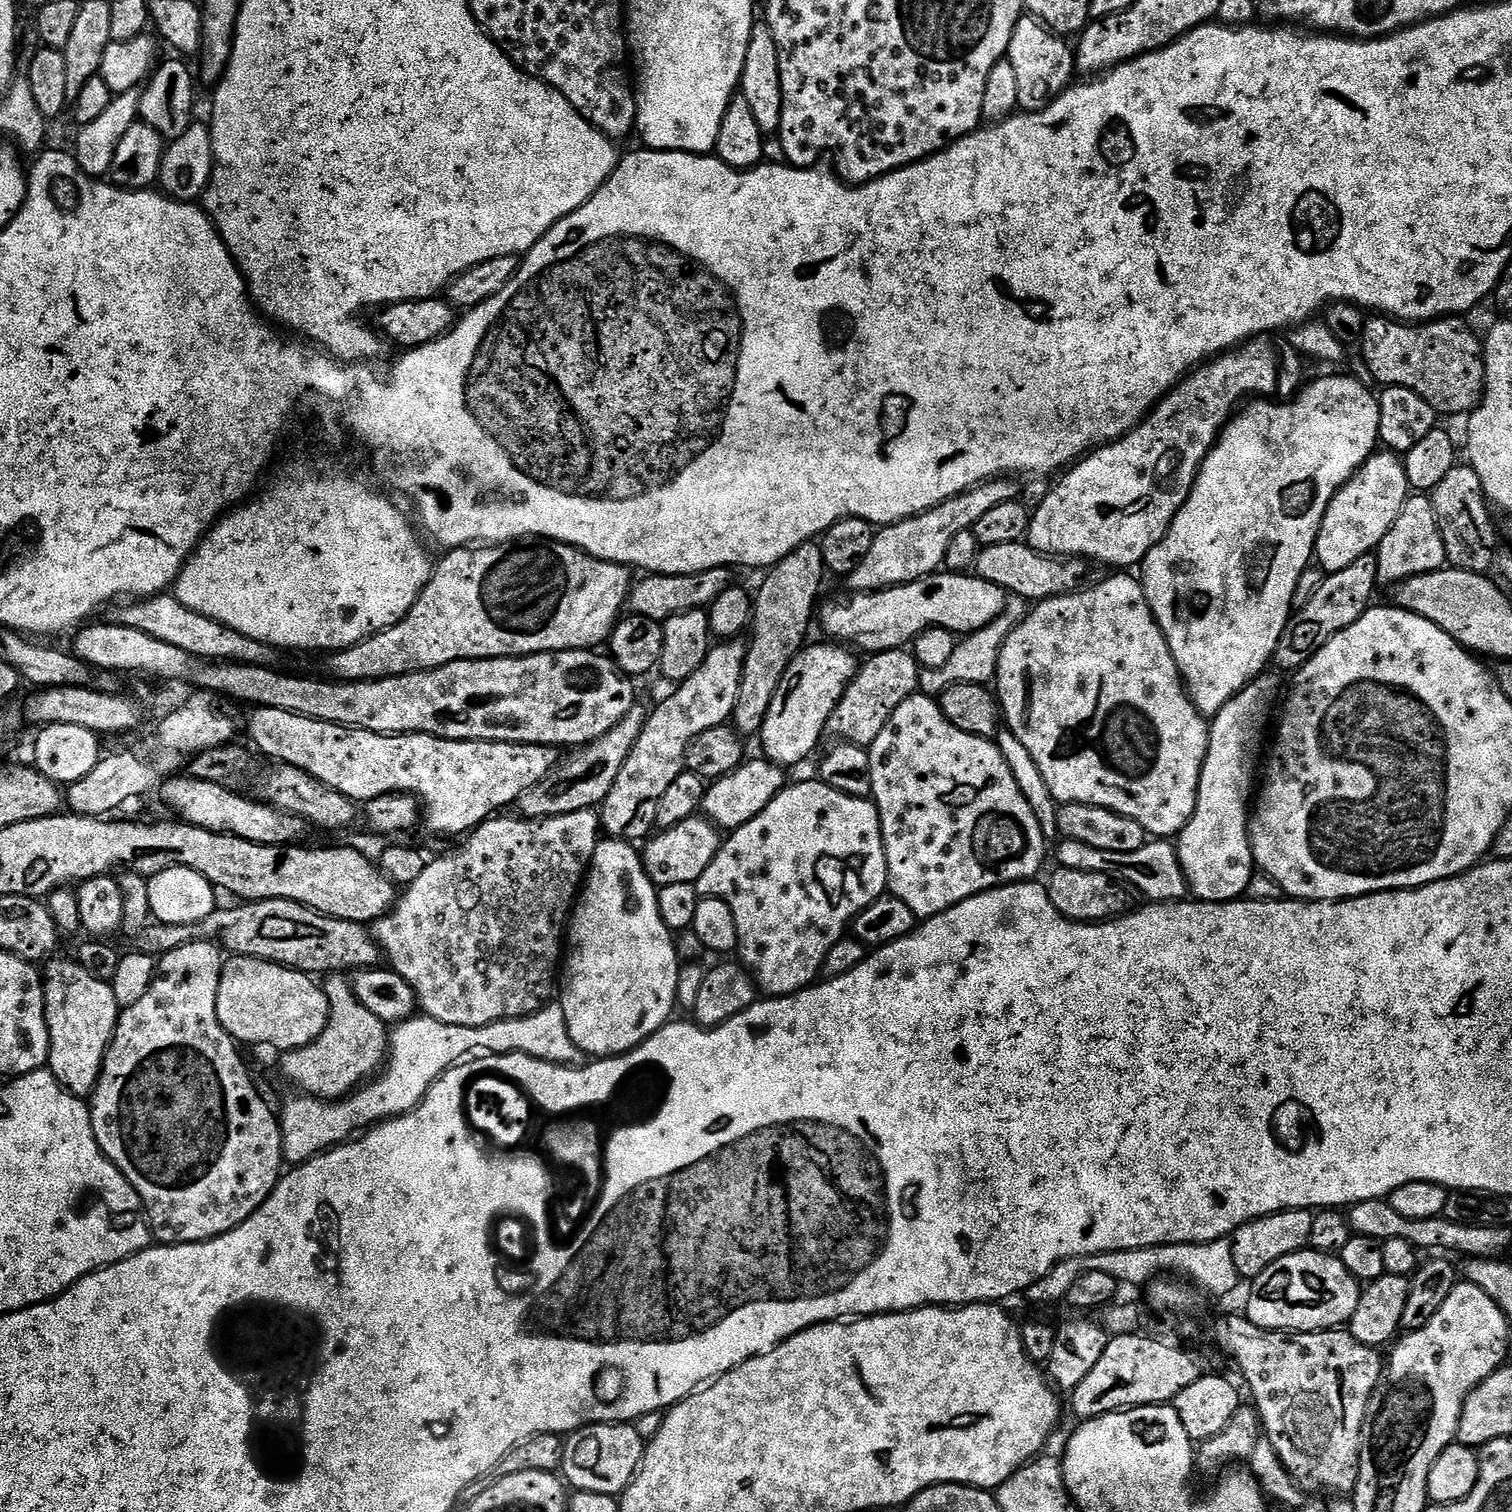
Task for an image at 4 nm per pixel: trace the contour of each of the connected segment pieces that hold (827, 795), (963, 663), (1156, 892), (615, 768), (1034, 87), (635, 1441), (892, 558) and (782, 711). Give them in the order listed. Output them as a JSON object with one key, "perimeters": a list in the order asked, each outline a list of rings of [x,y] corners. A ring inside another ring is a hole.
{"perimeters":[[[[818,778],[804,780],[801,784],[789,783],[786,794],[778,795],[774,802],[762,814],[758,814],[750,822],[746,822],[741,828],[735,829],[732,836],[721,843],[718,854],[710,866],[702,873],[702,878],[698,882],[699,887],[710,890],[711,895],[721,896],[734,910],[734,922],[738,925],[738,960],[752,974],[757,989],[769,997],[793,996],[795,992],[801,992],[803,988],[811,988],[817,983],[818,977],[824,971],[826,954],[839,942],[845,939],[847,930],[855,921],[857,914],[864,908],[869,908],[873,902],[885,895],[888,887],[888,863],[886,862],[886,850],[884,849],[884,839],[882,838],[882,822],[880,821],[880,811],[876,809],[875,803],[871,799],[863,796],[851,796],[842,794],[842,790],[834,790],[834,786],[826,786]]],[[[1019,598],[1009,599],[1004,613],[994,622],[990,622],[990,626],[986,626],[977,632],[969,632],[957,643],[954,652],[954,658],[950,658],[950,662],[946,666],[938,666],[937,668],[926,668],[920,673],[919,691],[925,696],[938,698],[955,684],[982,684],[991,685],[996,679],[996,671],[1000,662],[1000,651],[1010,634],[1018,627],[1030,612],[1029,605]]],[[[1156,838],[1146,842],[1138,850],[1129,852],[1111,852],[1110,850],[1094,850],[1094,846],[1086,846],[1086,842],[1061,839],[1060,845],[1055,845],[1054,860],[1062,868],[1070,870],[1090,870],[1110,874],[1117,880],[1123,880],[1137,888],[1141,897],[1152,902],[1180,902],[1189,895],[1188,879],[1184,875],[1180,858],[1176,853],[1175,843],[1164,838]]],[[[637,704],[629,710],[622,722],[618,722],[618,726],[614,726],[606,734],[602,734],[602,738],[577,747],[573,751],[576,753],[573,756],[566,757],[565,760],[563,757],[556,767],[552,769],[552,772],[546,774],[546,778],[542,778],[542,782],[538,782],[538,786],[526,790],[526,794],[522,794],[516,799],[515,811],[520,811],[528,820],[519,820],[516,816],[504,816],[508,814],[500,814],[495,818],[485,820],[479,828],[475,829],[463,841],[465,844],[457,852],[452,852],[449,856],[440,856],[437,860],[429,859],[425,863],[419,878],[403,889],[402,895],[396,901],[395,908],[385,914],[381,920],[375,921],[374,939],[380,946],[380,951],[387,967],[391,971],[398,973],[406,982],[410,982],[423,1015],[450,1026],[481,1028],[499,1020],[518,1020],[521,1016],[533,1016],[534,1013],[540,1011],[553,999],[554,993],[558,988],[556,971],[559,968],[561,971],[562,968],[562,949],[566,944],[566,929],[570,923],[572,909],[578,899],[578,893],[581,891],[586,879],[586,873],[594,858],[598,837],[602,832],[601,817],[597,813],[595,816],[588,808],[594,807],[595,804],[596,807],[603,805],[605,798],[610,794],[610,790],[618,778],[618,774],[622,770],[622,766],[626,762],[626,758],[630,758],[632,748],[638,742],[638,734],[642,734],[649,713],[647,707],[644,708],[642,704]]],[[[1031,14],[1021,15],[1020,21],[1016,23],[1006,58],[1018,73],[1018,102],[1026,112],[1041,112],[1053,104],[1077,75],[1073,45]]],[[[631,1423],[587,1424],[564,1440],[563,1479],[577,1492],[619,1497],[640,1471],[645,1447],[646,1441]]],[[[1012,478],[987,480],[985,484],[969,489],[963,495],[942,502],[937,508],[931,508],[929,512],[881,527],[874,538],[874,546],[870,546],[870,554],[866,554],[858,570],[848,575],[846,584],[856,594],[880,592],[883,588],[897,588],[903,584],[925,580],[927,576],[941,571],[946,552],[950,550],[950,544],[958,534],[970,532],[989,510],[995,510],[1002,506],[1002,502],[1010,502],[1021,495],[1016,482]]],[[[809,643],[800,649],[774,694],[774,702],[770,702],[770,710],[766,714],[766,722],[760,727],[758,741],[764,747],[763,755],[773,764],[800,764],[819,746],[820,739],[825,739],[828,719],[830,714],[834,714],[834,706],[838,706],[846,686],[857,674],[858,660],[851,656],[853,653],[839,643],[827,643]]]]}

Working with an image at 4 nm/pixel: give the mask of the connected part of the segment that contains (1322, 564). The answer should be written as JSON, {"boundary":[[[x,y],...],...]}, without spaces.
{"boundary":[[[1377,451],[1334,494],[1320,523],[1314,560],[1325,573],[1346,570],[1358,558],[1375,553],[1402,514],[1410,489],[1404,461],[1395,452]]]}

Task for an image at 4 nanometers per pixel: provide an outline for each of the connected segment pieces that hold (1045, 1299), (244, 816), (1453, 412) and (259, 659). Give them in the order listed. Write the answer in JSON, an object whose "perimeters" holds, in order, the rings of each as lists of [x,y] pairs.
{"perimeters":[[[[1231,1239],[1211,1240],[1205,1244],[1160,1244],[1157,1248],[1135,1248],[1125,1252],[1099,1252],[1096,1256],[1079,1256],[1056,1264],[1026,1293],[1036,1304],[1056,1304],[1067,1297],[1068,1291],[1082,1274],[1090,1270],[1102,1270],[1102,1274],[1110,1274],[1121,1285],[1147,1285],[1148,1281],[1156,1279],[1161,1274],[1175,1274],[1187,1278],[1197,1289],[1209,1292],[1212,1296],[1228,1296],[1239,1284],[1242,1278],[1234,1266],[1234,1250]]],[[[188,774],[179,776],[165,779],[158,789],[158,796],[180,815],[177,817],[198,828],[208,828],[211,832],[230,832],[255,844],[291,844],[299,841],[299,836],[306,829],[306,821],[301,816],[281,812],[279,808],[256,798],[251,800],[248,796],[239,796],[239,791],[226,788],[223,784],[198,780]]],[[[1446,316],[1427,322],[1401,322],[1395,318],[1372,318],[1364,326],[1362,353],[1374,379],[1380,386],[1412,388],[1441,417],[1460,416],[1471,413],[1484,394],[1484,345],[1468,329],[1467,319]]],[[[161,594],[125,604],[128,604],[125,608],[117,610],[114,616],[115,623],[130,626],[134,630],[142,630],[158,638],[158,642],[170,642],[170,646],[178,646],[178,650],[186,650],[186,654],[197,656],[200,660],[261,666],[275,665],[278,652],[272,645],[258,642],[246,634],[238,634],[238,630],[214,618],[206,618],[206,614],[198,614],[190,610],[182,602],[178,602],[175,595]]]]}

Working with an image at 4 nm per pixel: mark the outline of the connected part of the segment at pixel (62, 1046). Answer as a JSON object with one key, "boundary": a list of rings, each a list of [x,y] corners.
{"boundary":[[[49,959],[48,969],[42,972],[46,1020],[52,1043],[47,1067],[66,1091],[88,1098],[95,1092],[100,1080],[100,1071],[116,1034],[122,1009],[114,998],[109,981],[94,978],[90,970],[83,968],[75,959],[56,959]]]}

